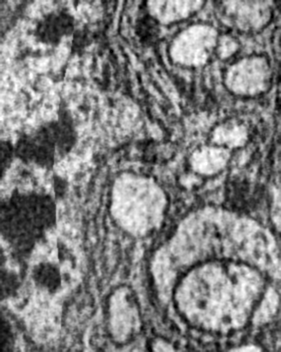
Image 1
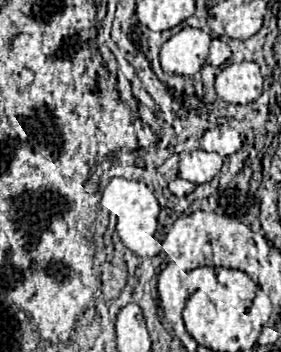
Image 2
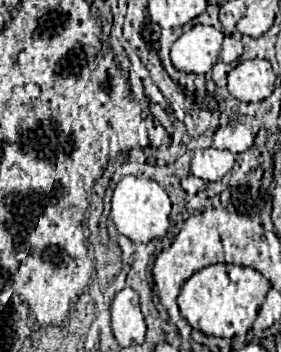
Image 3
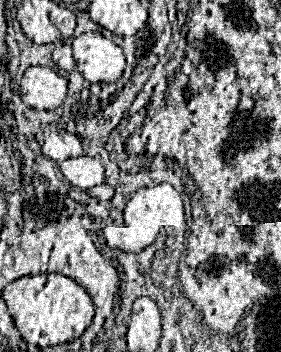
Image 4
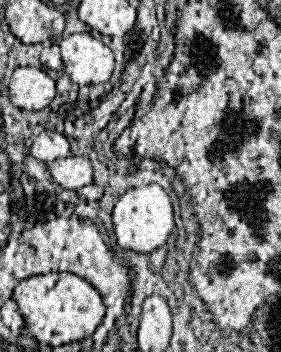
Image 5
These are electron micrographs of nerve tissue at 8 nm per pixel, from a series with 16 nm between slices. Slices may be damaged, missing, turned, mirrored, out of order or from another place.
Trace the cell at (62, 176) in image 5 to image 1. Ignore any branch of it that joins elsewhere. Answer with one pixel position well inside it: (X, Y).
(208, 160)

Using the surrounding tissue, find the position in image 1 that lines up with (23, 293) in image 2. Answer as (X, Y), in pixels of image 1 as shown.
(15, 300)

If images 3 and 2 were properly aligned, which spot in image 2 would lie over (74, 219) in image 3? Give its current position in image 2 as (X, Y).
(79, 234)

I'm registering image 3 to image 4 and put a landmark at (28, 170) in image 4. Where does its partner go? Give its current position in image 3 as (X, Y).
(266, 162)

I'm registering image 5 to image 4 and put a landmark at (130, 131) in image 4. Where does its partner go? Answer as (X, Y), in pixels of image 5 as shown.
(119, 132)

